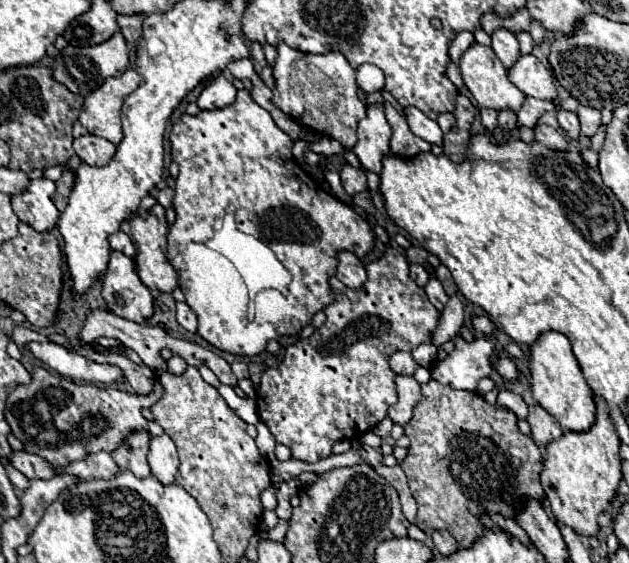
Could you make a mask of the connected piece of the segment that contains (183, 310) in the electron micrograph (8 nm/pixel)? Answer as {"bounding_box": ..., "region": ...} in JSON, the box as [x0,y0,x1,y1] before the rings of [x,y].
{"bounding_box":[177,302,197,332],"region":[[[177,302],[177,322],[189,332],[197,332],[197,316],[185,302]]]}

